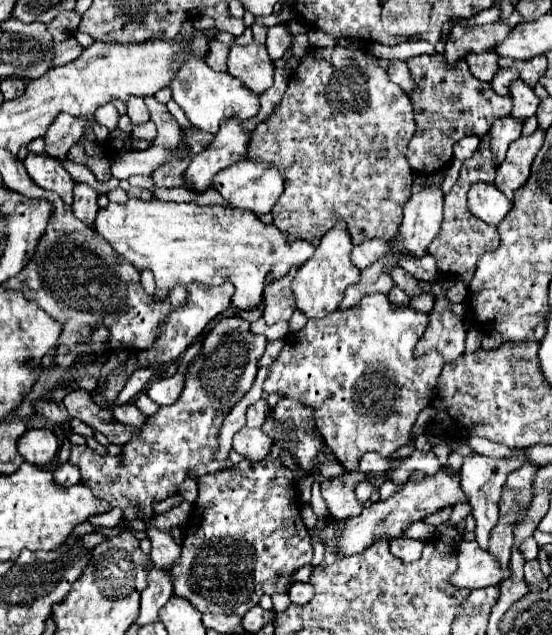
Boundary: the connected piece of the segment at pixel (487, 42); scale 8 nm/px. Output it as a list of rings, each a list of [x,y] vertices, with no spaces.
[[[502,21],[478,27],[454,25],[446,41],[446,59],[448,63],[454,63],[456,59],[464,57],[468,51],[490,51],[498,43],[502,43],[512,33],[512,29],[514,29],[512,25],[506,25]]]

